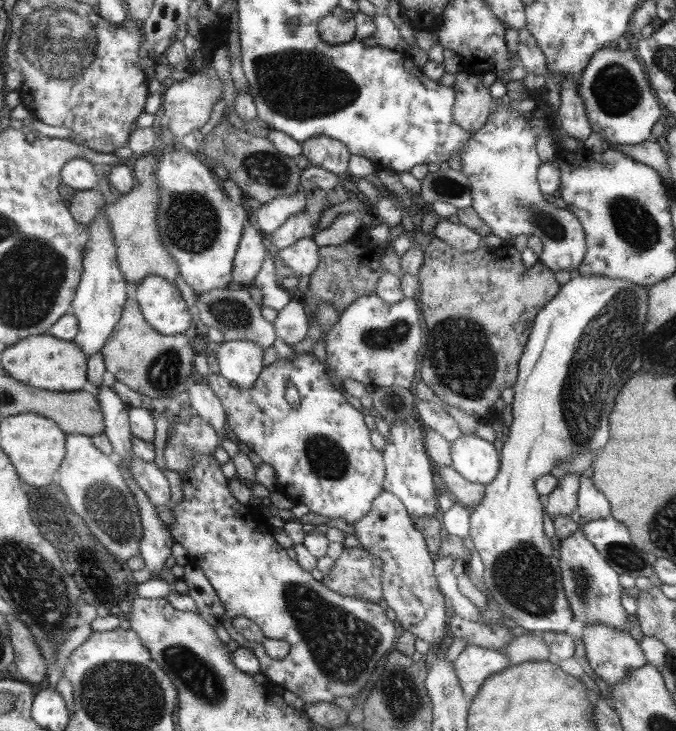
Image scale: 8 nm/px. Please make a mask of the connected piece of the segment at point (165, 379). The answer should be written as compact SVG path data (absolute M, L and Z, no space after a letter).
M130 295L127 306L123 307L123 316L104 347L105 368L114 374L118 382L127 384L144 396L157 399L178 398L180 392L190 387L186 378L192 372L194 350L188 339L185 333L166 336L156 332L148 324L137 298Z

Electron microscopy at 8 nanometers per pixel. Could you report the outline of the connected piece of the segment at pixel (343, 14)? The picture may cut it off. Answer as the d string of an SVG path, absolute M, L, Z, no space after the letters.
M336 8L319 21L319 32L328 44L344 44L354 40L356 32L355 12Z

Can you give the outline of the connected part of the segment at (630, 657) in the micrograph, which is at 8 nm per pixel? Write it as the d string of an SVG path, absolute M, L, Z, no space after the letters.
M602 623L584 625L582 639L590 666L610 686L620 683L622 679L628 678L628 675L632 674L632 671L646 664L644 652L640 650L638 642L628 634L626 629L622 631Z

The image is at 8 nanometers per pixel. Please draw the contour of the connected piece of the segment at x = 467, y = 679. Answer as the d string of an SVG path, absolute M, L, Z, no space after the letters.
M467 644L453 664L463 691L472 701L488 678L510 666L510 658L500 650Z

